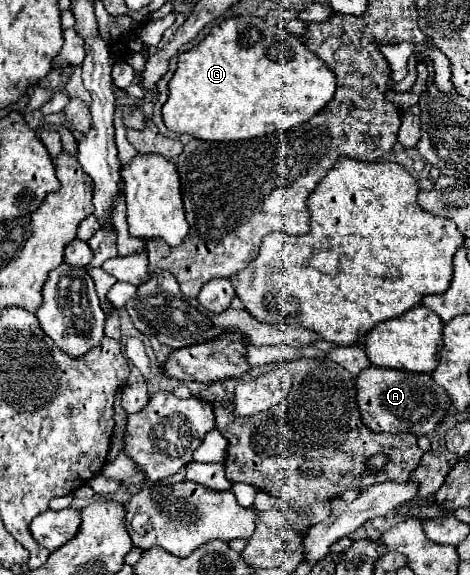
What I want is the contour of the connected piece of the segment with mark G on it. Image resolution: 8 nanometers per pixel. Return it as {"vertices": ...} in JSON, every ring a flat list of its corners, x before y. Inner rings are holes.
{"vertices":[[232,17,232,19,226,19,218,25,214,25,210,29,210,33,198,45,194,45,192,49,178,55,176,73,168,83,168,101,162,105,162,119,164,119,164,125,170,131,190,133,190,135,194,135,198,139,204,139,204,141,240,141,240,139,252,139,252,137,258,137,258,135,268,135,272,131,286,131,286,129,292,129,292,127,308,121,310,117,314,117,318,111,322,111,326,107,326,103,334,97,334,91,336,91,334,73,296,35,288,33,284,27,268,25,260,17,256,17,256,19,252,19,252,17]]}

